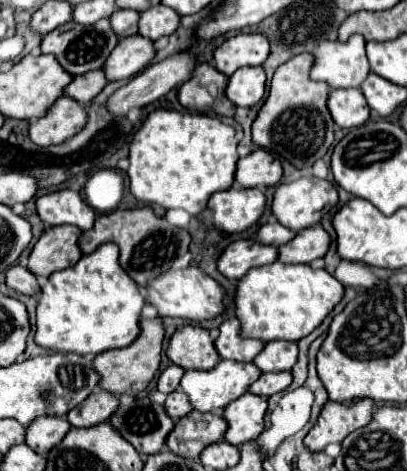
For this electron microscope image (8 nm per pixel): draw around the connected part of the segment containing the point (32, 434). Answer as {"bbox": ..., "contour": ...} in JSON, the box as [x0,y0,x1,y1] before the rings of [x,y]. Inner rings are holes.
{"bbox":[26,416,70,454],"contour":[[[41,416],[36,419],[36,424],[32,424],[26,430],[26,444],[38,452],[38,454],[48,454],[56,444],[62,442],[62,438],[70,430],[70,422],[65,417]]]}

